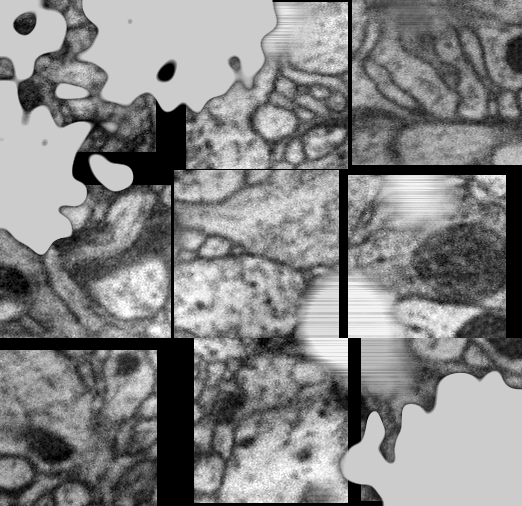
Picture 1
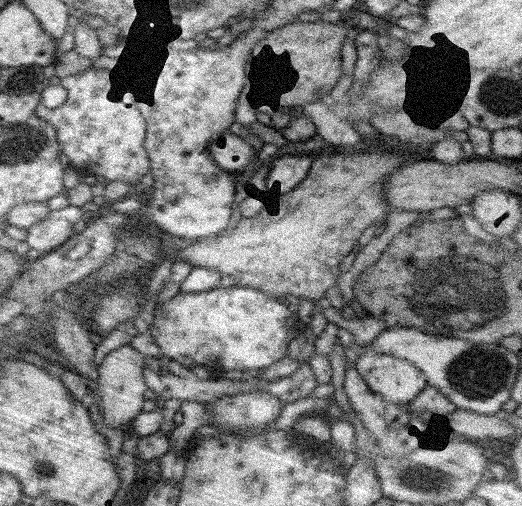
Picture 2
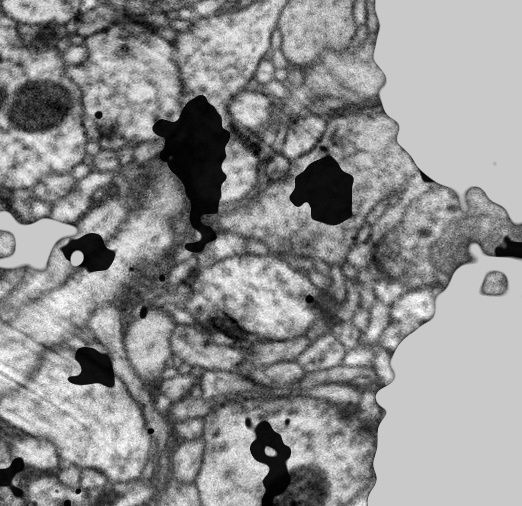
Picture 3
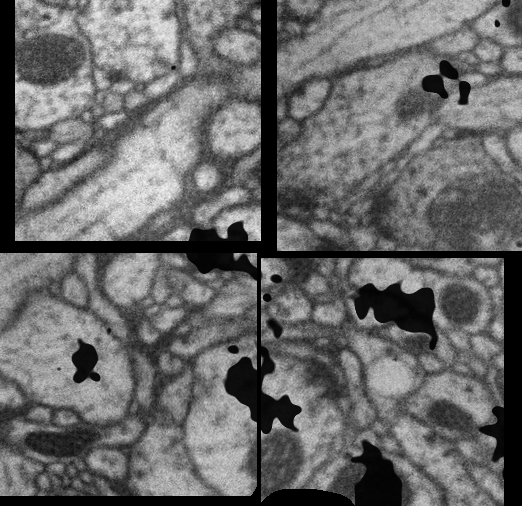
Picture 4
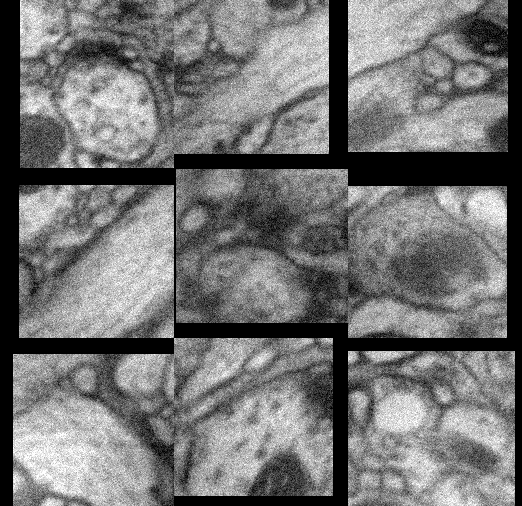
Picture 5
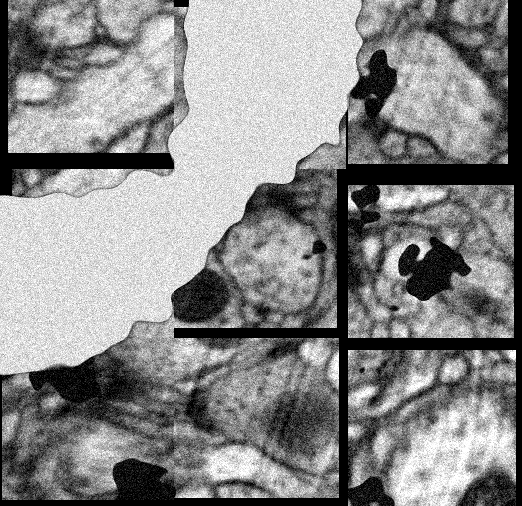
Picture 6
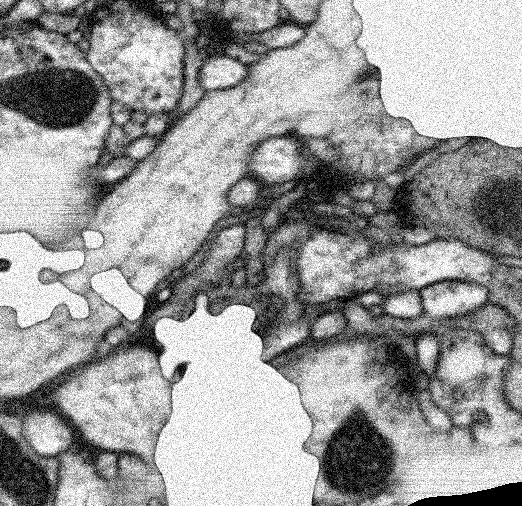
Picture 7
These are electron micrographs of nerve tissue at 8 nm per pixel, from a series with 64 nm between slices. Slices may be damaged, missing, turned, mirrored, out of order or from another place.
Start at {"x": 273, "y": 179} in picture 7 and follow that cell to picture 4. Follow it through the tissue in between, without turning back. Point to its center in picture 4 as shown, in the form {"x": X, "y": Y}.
{"x": 237, "y": 127}

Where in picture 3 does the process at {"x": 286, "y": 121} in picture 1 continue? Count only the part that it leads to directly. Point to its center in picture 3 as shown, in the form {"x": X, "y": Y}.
{"x": 245, "y": 110}

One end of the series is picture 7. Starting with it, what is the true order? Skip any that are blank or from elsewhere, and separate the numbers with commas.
7, 6, 5, 4, 3, 2, 1

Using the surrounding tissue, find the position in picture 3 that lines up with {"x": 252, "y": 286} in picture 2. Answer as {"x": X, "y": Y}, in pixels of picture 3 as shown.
{"x": 274, "y": 254}

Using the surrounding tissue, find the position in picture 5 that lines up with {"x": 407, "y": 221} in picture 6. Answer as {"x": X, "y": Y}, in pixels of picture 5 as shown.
{"x": 395, "y": 373}

